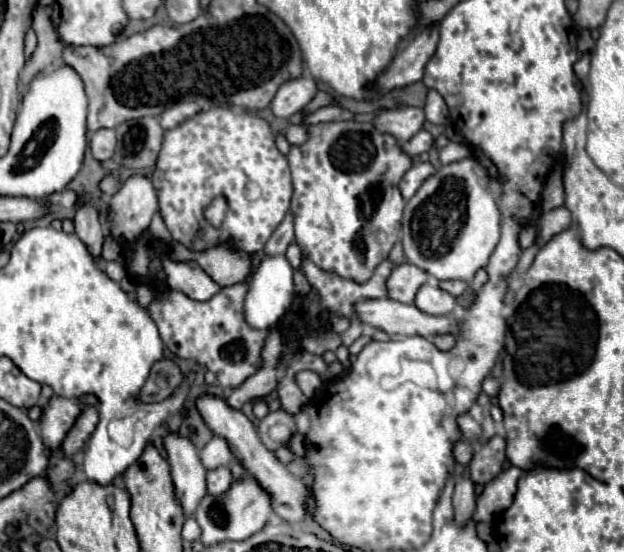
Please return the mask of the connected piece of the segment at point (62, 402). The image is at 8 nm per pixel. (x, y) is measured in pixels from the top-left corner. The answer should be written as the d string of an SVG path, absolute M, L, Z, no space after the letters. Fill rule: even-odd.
M52 396L48 400L48 404L42 408L40 434L50 452L56 452L60 448L60 442L70 432L70 428L74 426L80 414L82 408L74 400L58 398L58 396Z

